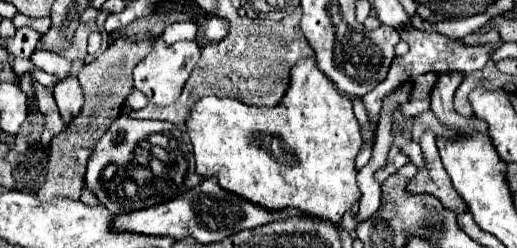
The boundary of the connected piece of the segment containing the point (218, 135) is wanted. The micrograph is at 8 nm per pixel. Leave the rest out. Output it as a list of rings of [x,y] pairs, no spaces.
[[[313,57],[299,59],[291,69],[291,83],[283,103],[273,109],[251,109],[235,105],[229,97],[201,97],[189,109],[185,119],[187,135],[191,137],[197,173],[207,179],[215,177],[217,183],[267,211],[297,209],[315,217],[339,223],[341,217],[361,199],[357,187],[355,157],[363,145],[361,127],[353,115],[351,101],[333,89],[331,81],[319,71]]]

